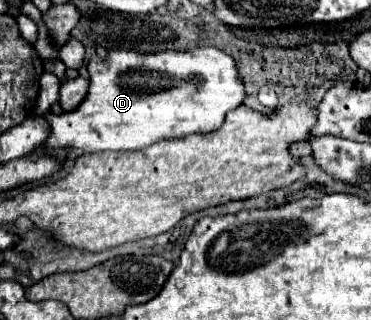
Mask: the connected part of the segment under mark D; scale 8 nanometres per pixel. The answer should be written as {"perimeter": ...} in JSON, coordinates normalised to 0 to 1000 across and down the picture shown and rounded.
{"perimeter":[[[582,147],[431,166],[313,153],[286,191],[253,172],[237,222],[243,284],[221,328],[194,353],[129,359],[140,422],[119,459],[178,459],[189,497],[216,478],[394,466],[437,434],[577,409],[604,384],[609,353],[647,334],[663,303],[631,184]]]}

